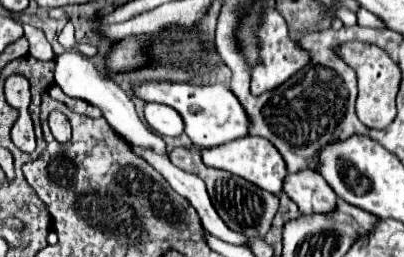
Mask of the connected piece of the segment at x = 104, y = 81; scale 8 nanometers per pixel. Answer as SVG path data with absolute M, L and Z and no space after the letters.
M71 50L71 52L65 52L61 56L55 58L57 66L55 66L55 82L61 86L61 90L73 98L81 98L81 100L87 100L91 102L93 106L101 108L103 110L103 116L107 118L107 122L133 146L139 146L139 148L151 148L153 152L159 152L161 156L167 154L167 148L165 148L165 140L151 132L151 128L147 128L141 118L137 116L135 112L135 106L133 102L127 98L127 94L109 78L105 78L97 66L93 62L89 62L83 54L79 54L77 50Z

